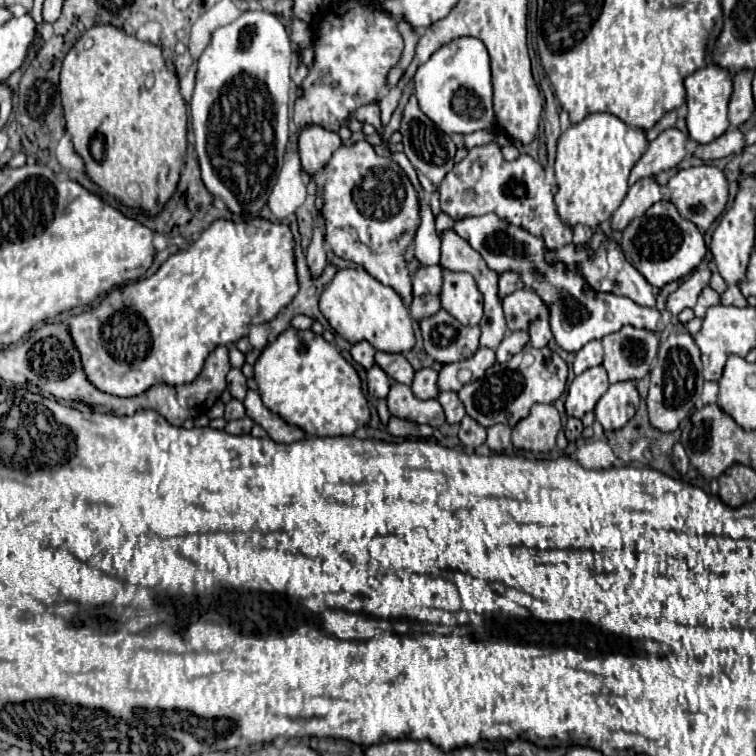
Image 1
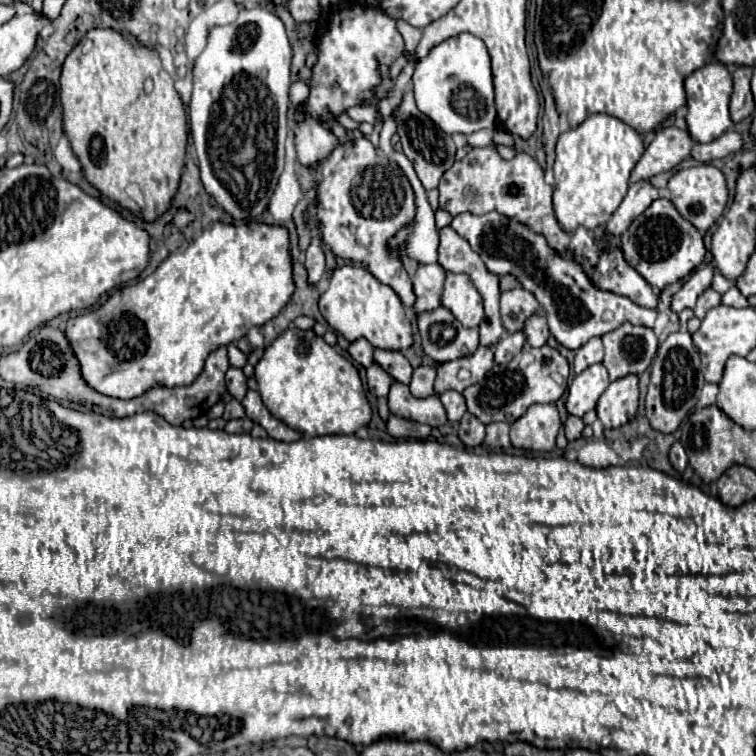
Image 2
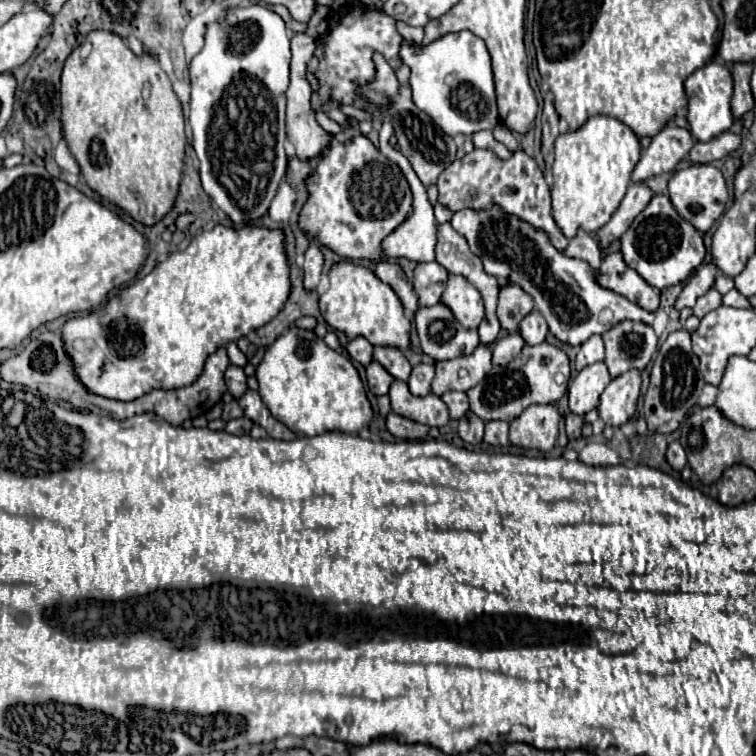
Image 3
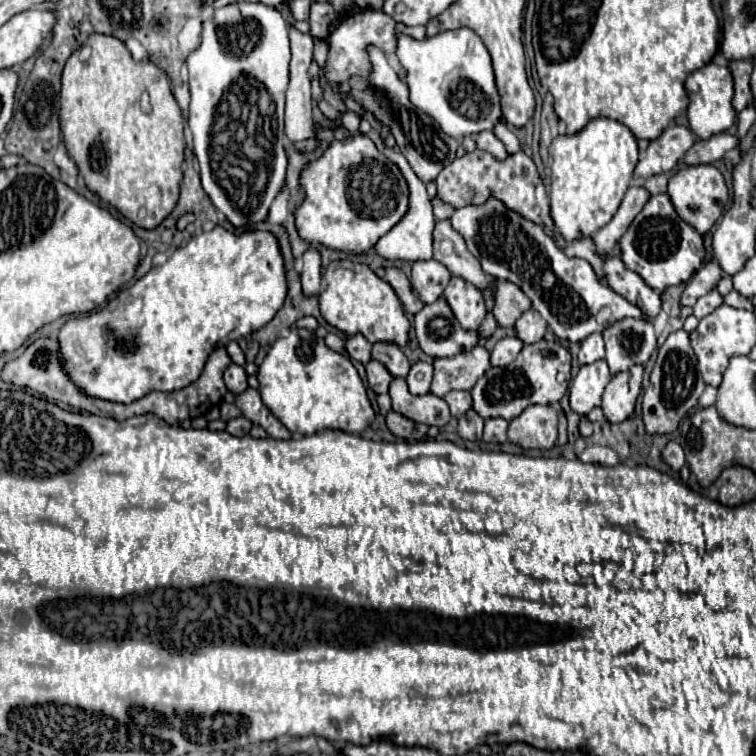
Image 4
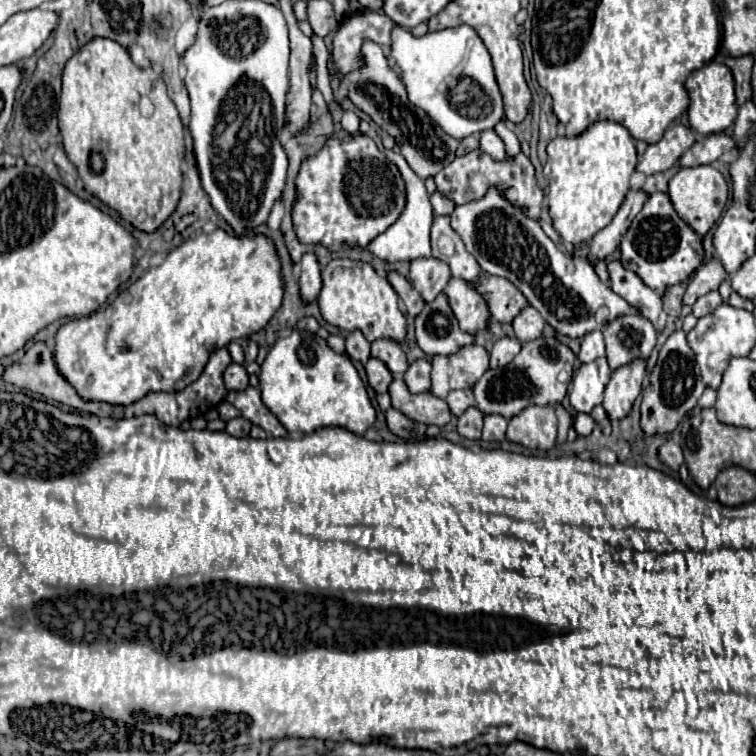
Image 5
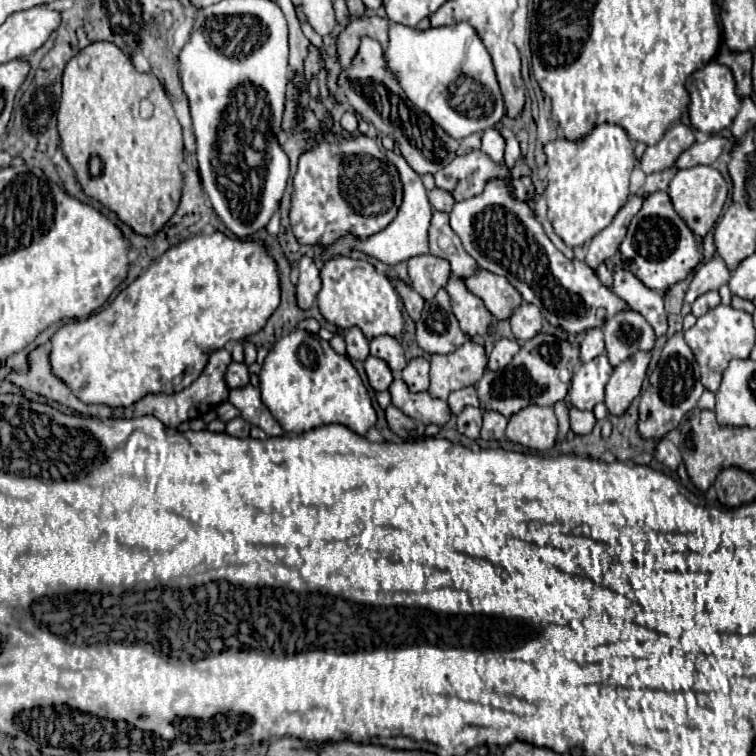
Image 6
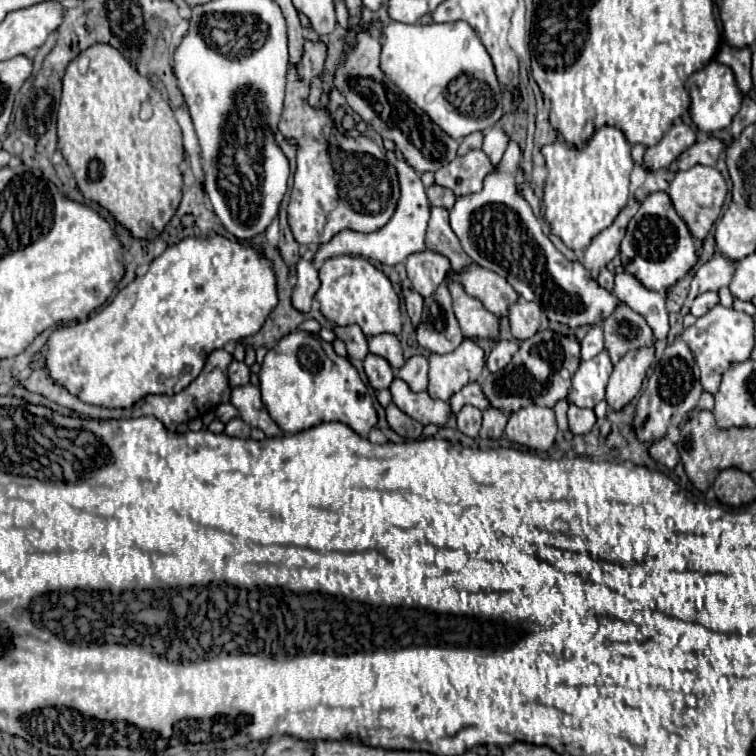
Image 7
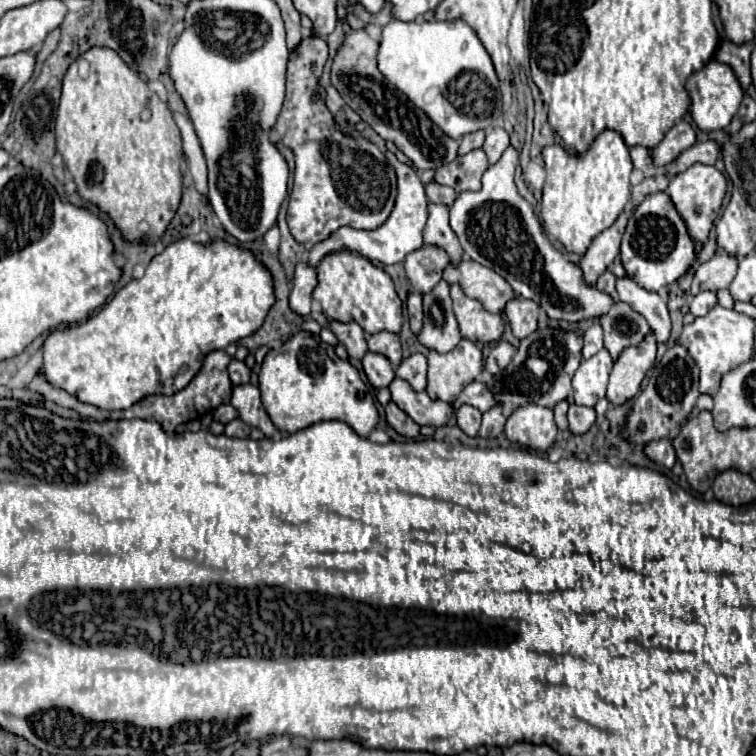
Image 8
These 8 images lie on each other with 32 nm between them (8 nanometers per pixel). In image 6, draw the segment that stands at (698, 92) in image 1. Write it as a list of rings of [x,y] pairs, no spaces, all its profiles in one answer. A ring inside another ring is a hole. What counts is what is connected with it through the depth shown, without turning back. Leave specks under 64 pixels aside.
[[[716,60],[708,62],[704,68],[696,70],[688,80],[686,80],[686,90],[690,94],[690,120],[692,126],[700,132],[714,134],[724,128],[728,128],[734,120],[734,116],[740,110],[740,96],[736,94],[736,82],[732,76],[732,70]]]

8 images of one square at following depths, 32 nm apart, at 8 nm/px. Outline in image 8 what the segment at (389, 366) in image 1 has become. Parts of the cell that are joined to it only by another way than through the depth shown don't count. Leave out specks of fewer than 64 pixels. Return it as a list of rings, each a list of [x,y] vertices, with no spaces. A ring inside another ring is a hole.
[[[382,330],[382,332],[376,332],[376,334],[368,334],[366,342],[368,342],[368,348],[372,352],[384,354],[394,366],[400,364],[402,350],[400,350],[400,338],[398,338],[398,334]]]

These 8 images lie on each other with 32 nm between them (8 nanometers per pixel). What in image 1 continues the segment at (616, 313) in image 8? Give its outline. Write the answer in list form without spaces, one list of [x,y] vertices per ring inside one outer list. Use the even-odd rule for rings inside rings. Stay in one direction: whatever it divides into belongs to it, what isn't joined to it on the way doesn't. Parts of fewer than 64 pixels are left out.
[[[624,326],[602,338],[604,368],[610,382],[640,380],[648,374],[658,352],[658,336],[644,328]]]

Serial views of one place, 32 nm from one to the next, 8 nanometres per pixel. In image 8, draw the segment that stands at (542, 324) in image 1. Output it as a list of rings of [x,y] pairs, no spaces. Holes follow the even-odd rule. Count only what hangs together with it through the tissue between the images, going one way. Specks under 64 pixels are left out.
[[[514,296],[506,308],[504,314],[508,318],[508,324],[516,338],[530,336],[538,328],[538,304],[534,300]]]

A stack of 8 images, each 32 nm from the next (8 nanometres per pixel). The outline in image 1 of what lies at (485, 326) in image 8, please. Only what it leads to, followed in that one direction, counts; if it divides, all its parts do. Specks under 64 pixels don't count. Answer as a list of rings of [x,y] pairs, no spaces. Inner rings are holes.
[[[444,270],[444,284],[440,294],[442,308],[448,310],[464,326],[476,326],[482,320],[482,296],[476,282],[466,272]]]

